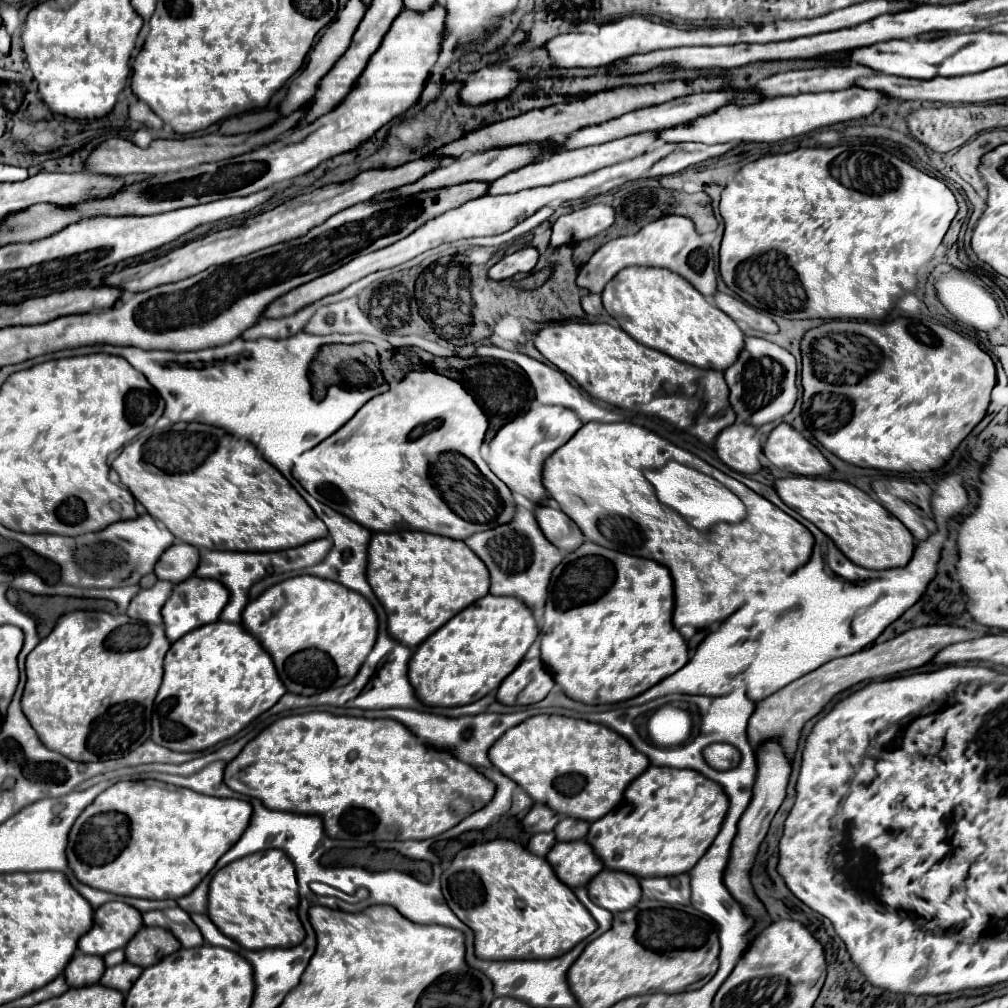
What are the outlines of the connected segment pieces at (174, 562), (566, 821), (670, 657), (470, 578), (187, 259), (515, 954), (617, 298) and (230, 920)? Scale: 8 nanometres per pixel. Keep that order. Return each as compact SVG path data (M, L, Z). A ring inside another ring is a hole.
M177 542L155 564L155 574L159 580L169 580L173 584L189 578L199 566L199 550L191 544Z
M561 818L561 822L555 826L555 836L559 842L569 842L569 840L579 840L587 838L589 832L589 822L577 820L577 818Z
M619 554L615 560L621 560L621 574L615 576L615 586L611 586L611 590L607 590L607 594L603 594L603 598L595 598L595 602L591 602L591 606L575 606L575 610L555 610L555 606L547 606L547 616L543 618L543 626L541 626L541 662L545 666L545 670L553 676L553 680L563 688L563 692L583 704L617 704L629 698L639 696L641 692L649 690L651 686L655 686L657 682L661 682L663 678L667 678L669 674L675 674L689 658L687 658L687 646L683 636L679 634L677 628L673 628L671 622L671 614L673 614L673 580L671 574L665 566L657 564L655 560L647 560L647 558L637 558L637 556L627 556L627 554Z
M417 530L373 534L367 580L389 616L389 634L409 648L419 646L457 612L489 594L489 570L463 540Z
M427 154L427 156L419 158L419 160L407 162L407 164L397 166L397 168L365 170L359 176L355 176L353 180L339 182L339 184L327 184L327 186L317 188L317 190L313 190L309 194L301 194L301 196L297 196L293 200L287 200L285 204L281 204L281 206L277 206L277 208L273 208L269 212L247 218L245 224L241 224L241 226L233 226L229 230L221 230L217 234L209 234L209 236L205 236L201 240L189 242L189 244L169 252L163 258L143 262L143 264L133 266L133 268L125 268L121 272L113 272L113 274L105 276L103 282L111 284L111 286L119 286L127 294L135 294L135 292L141 292L141 290L149 290L153 286L183 280L187 276L193 276L197 272L207 270L209 266L231 262L231 260L235 260L239 256L247 256L247 254L251 254L255 250L263 250L267 246L299 238L299 236L307 234L307 230L311 230L313 226L319 226L319 222L325 222L327 218L331 218L331 214L337 214L339 210L345 210L347 206L355 206L359 202L371 200L371 198L375 198L375 196L379 196L379 194L383 194L387 190L397 190L399 186L407 186L411 182L417 182L423 174L429 174L431 170L437 170L441 164L451 162L451 160L455 160L455 158L439 156L439 154Z
M491 840L463 848L441 876L449 908L475 932L475 954L483 960L557 958L597 930L575 892L555 878L551 864L513 840Z
M625 268L601 292L605 310L639 344L697 368L727 370L743 350L743 332L709 298L665 268Z
M265 850L239 858L213 876L207 916L225 936L247 950L291 948L305 938L297 906L299 886L293 862L283 854L283 850Z

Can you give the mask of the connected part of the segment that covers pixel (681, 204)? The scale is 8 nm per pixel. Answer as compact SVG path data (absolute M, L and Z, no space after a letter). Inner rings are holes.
M641 188L625 198L617 198L613 202L613 208L617 212L617 222L613 226L613 232L617 232L617 236L623 234L635 234L639 232L647 222L653 222L661 216L667 214L679 214L679 216L687 216L695 222L695 228L699 234L705 232L713 232L717 228L717 218L713 214L711 208L711 198L705 192L697 192L697 194L685 194L685 192L677 192L677 190L665 190L665 188Z

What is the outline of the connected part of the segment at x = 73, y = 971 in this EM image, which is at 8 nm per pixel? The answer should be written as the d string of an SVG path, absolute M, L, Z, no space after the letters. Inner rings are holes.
M75 954L65 968L65 980L73 988L91 986L101 980L103 972L105 972L103 958L89 954Z

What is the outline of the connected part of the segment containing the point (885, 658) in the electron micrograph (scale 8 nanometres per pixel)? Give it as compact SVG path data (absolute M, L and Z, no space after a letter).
M951 624L919 626L919 628L911 628L911 630L895 636L887 642L859 650L855 654L849 654L843 658L833 658L831 662L819 666L819 670L813 670L811 674L805 674L803 678L797 678L795 682L791 682L791 686L785 686L783 690L779 690L779 694L771 694L771 698L765 698L759 702L749 720L749 728L747 728L749 742L753 748L757 748L761 742L765 742L769 738L779 738L787 756L793 758L803 724L809 718L813 718L815 714L819 714L821 708L835 694L847 690L849 686L857 684L861 680L867 680L867 678L885 678L885 676L893 676L897 672L919 668L919 666L931 662L931 658L935 658L935 654L939 650L943 650L955 642L975 640L985 634L987 632L975 632L975 630L959 628L959 626L951 626Z

